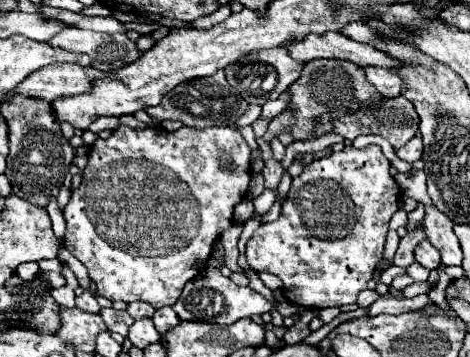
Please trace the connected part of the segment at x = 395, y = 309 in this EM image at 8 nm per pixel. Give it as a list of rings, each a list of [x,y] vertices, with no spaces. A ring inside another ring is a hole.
[[[419,295],[413,299],[393,299],[393,297],[381,297],[377,299],[371,307],[369,307],[369,315],[399,315],[403,311],[423,311],[423,307],[427,307],[431,303],[431,299],[427,295]]]

